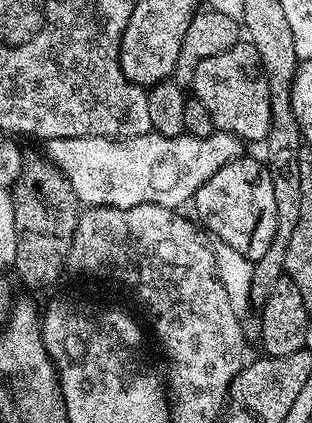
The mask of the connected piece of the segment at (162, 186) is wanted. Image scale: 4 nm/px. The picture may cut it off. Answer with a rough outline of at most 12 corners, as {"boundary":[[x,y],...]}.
{"boundary":[[54,137],[89,208],[179,210],[240,138]]}

